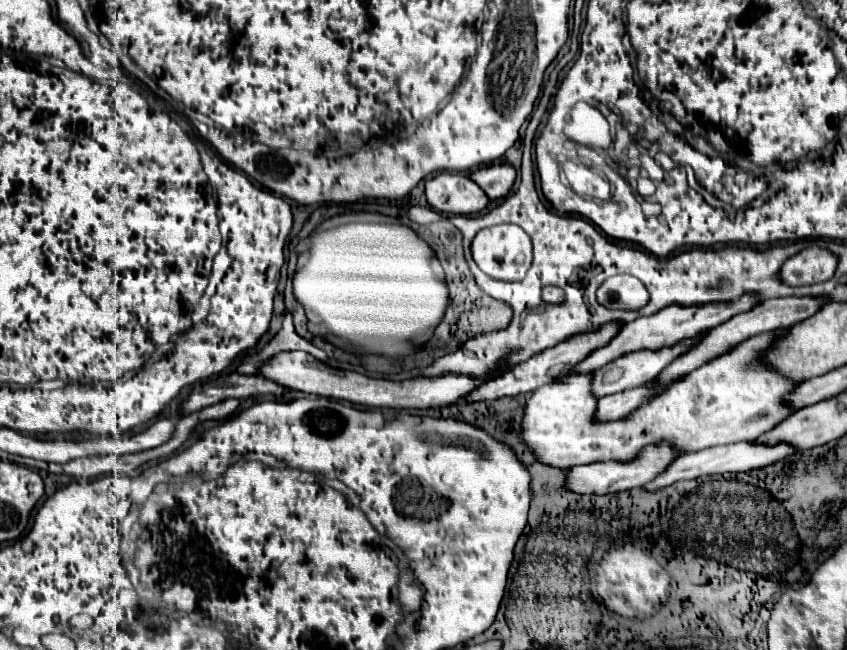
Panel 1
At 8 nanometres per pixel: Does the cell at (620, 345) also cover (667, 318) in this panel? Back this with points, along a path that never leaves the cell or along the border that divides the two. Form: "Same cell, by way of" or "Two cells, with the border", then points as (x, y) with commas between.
Same cell, by way of (643, 332)

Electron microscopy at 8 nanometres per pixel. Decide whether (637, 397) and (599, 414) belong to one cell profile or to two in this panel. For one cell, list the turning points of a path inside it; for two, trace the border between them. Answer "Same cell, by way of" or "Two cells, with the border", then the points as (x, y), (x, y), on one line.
Same cell, by way of (618, 407)

